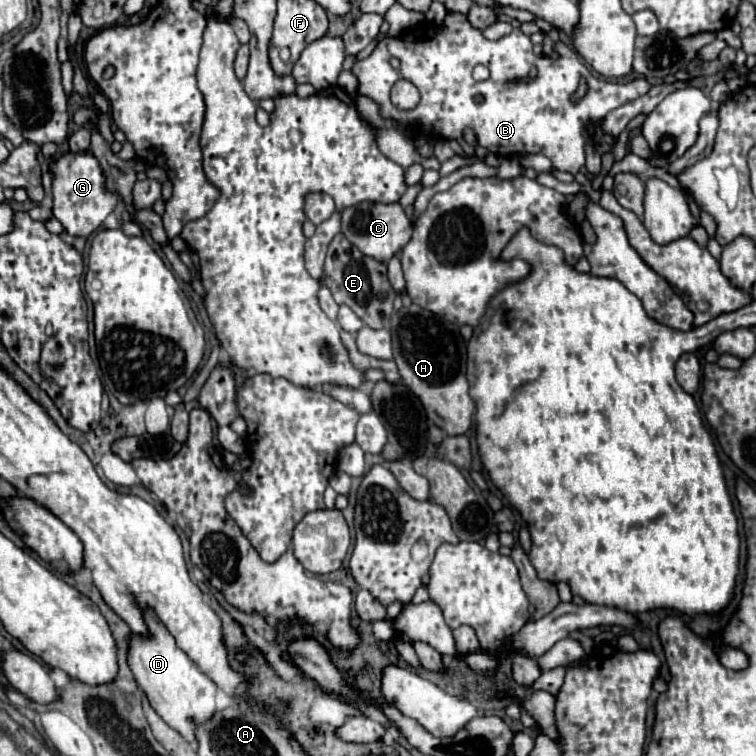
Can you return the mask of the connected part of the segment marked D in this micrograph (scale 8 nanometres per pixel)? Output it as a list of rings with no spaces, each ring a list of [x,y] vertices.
[[[146,610],[146,634],[130,634],[128,666],[134,674],[134,680],[148,696],[150,706],[188,742],[194,742],[194,728],[200,722],[212,718],[212,714],[216,712],[216,704],[214,704],[216,686],[176,646],[174,638],[166,630],[166,626],[162,626],[160,618],[152,610]]]

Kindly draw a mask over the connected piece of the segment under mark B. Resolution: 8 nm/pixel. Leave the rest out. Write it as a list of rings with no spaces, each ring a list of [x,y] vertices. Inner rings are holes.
[[[448,12],[442,26],[428,24],[428,28],[430,28],[428,32],[432,34],[430,38],[422,38],[422,26],[408,30],[410,36],[406,36],[406,32],[404,32],[396,38],[384,38],[376,44],[374,52],[366,60],[354,64],[352,74],[358,80],[358,96],[372,98],[378,104],[378,112],[382,118],[416,126],[416,130],[424,136],[456,140],[464,148],[464,152],[468,152],[468,154],[474,154],[474,146],[464,140],[464,130],[472,128],[476,134],[476,144],[486,150],[492,150],[492,154],[496,154],[496,156],[506,158],[506,156],[518,156],[518,154],[524,156],[524,154],[540,154],[542,152],[544,156],[548,156],[552,160],[556,170],[576,174],[584,166],[584,160],[586,160],[584,146],[588,144],[588,120],[598,124],[606,118],[608,112],[644,96],[650,90],[650,82],[644,78],[636,78],[636,80],[628,80],[628,82],[610,82],[610,80],[604,80],[604,78],[592,74],[586,68],[586,64],[580,62],[578,54],[572,48],[568,48],[564,42],[560,42],[560,58],[550,58],[546,54],[534,56],[532,42],[526,34],[520,32],[520,28],[514,28],[508,36],[502,36],[500,40],[488,40],[488,38],[484,38],[482,30],[470,26],[466,14],[458,14],[458,12]],[[390,56],[400,58],[400,62],[402,62],[400,70],[394,70],[390,66],[390,62],[388,62]],[[476,64],[488,66],[492,76],[484,82],[476,82],[472,78],[472,68]],[[532,66],[538,70],[536,80],[524,82],[524,78],[528,76],[528,70]],[[582,74],[586,76],[590,90],[578,104],[572,104],[570,96],[578,88],[578,78]],[[398,78],[406,78],[418,88],[420,102],[416,108],[398,110],[390,102],[390,88]],[[476,94],[482,96],[480,104],[474,100]]]

